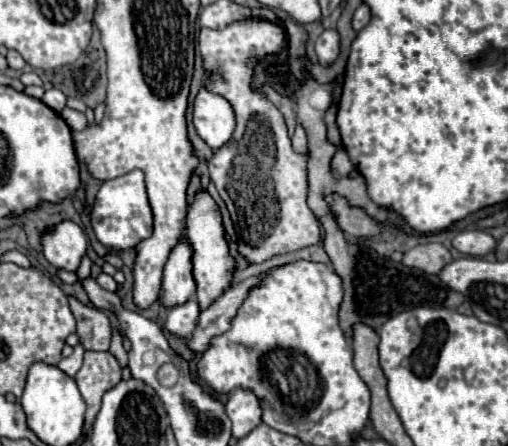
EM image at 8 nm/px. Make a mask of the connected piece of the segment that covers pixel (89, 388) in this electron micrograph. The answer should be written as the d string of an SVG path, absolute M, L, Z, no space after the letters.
M85 352L83 366L75 376L79 392L87 402L85 430L91 430L93 420L101 408L103 394L121 382L121 368L111 352Z

